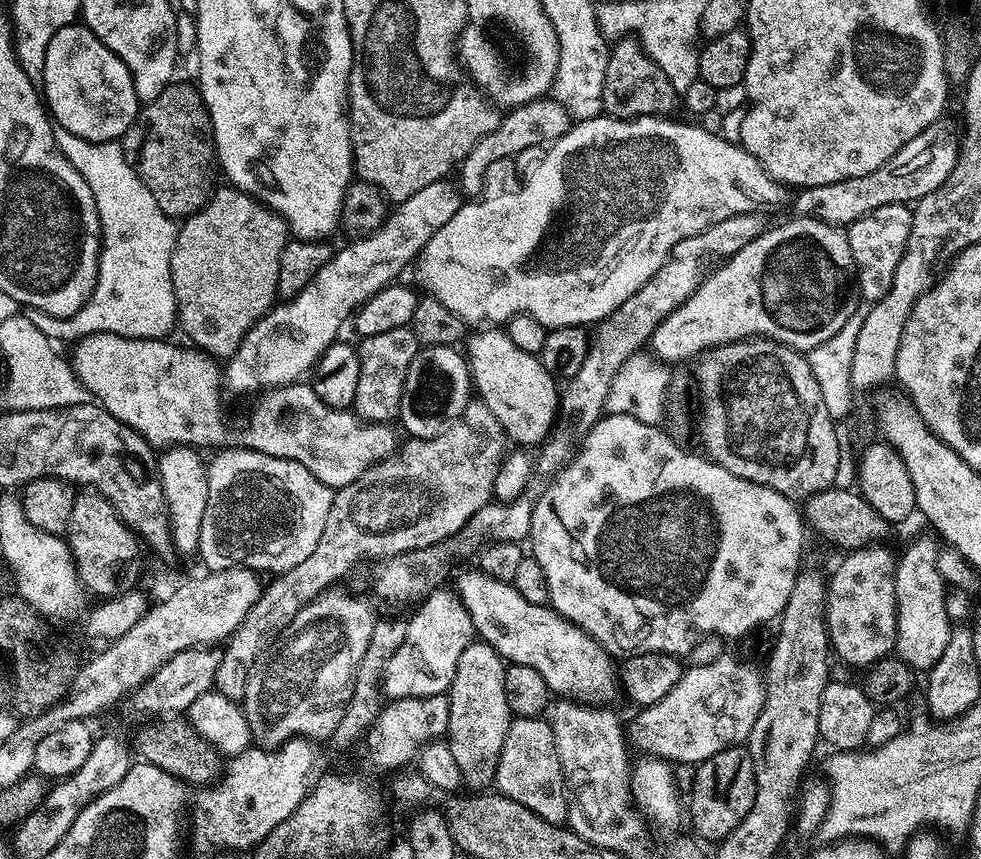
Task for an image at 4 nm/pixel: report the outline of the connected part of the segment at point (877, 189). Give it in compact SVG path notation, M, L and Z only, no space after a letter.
M941 118L926 130L922 130L922 134L910 138L910 142L906 142L906 146L902 146L902 150L898 150L894 158L878 166L878 170L842 182L830 182L828 218L820 219L820 214L814 212L808 216L827 224L847 226L882 206L911 205L917 200L926 198L926 194L938 190L938 186L942 186L942 182L950 178L960 153L960 136L946 121L947 119Z

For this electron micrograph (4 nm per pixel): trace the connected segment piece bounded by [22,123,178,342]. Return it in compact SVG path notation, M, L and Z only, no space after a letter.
M53 123L54 138L62 150L62 154L82 174L86 186L90 186L90 194L94 194L94 202L98 208L100 219L100 264L97 266L96 289L92 297L86 301L72 316L61 318L51 316L37 308L25 307L22 315L30 318L46 338L53 342L69 340L75 342L90 334L105 332L126 336L131 340L155 340L165 337L168 331L177 325L176 299L172 293L172 275L170 274L170 258L176 245L178 224L154 202L154 194L146 190L146 182L142 182L135 167L124 157L123 143L115 140L104 140L95 144L92 140L78 138L66 130L66 126Z

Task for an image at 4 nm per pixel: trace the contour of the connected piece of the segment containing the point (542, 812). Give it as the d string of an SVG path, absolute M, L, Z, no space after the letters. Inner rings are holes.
M517 716L513 719L506 742L502 742L494 788L499 795L522 802L526 810L534 810L534 814L538 814L538 818L546 818L546 822L563 825L567 821L570 797L564 786L558 750L554 750L552 725L547 719L539 716Z

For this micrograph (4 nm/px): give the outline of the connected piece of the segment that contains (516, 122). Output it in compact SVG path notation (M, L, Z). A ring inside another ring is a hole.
M551 98L532 100L529 104L520 104L519 107L505 111L500 117L500 124L466 154L466 158L458 165L460 184L458 188L465 197L476 198L481 195L480 187L484 184L484 175L495 166L499 160L508 160L527 148L536 148L539 144L551 146L558 138L568 133L570 117L559 102Z

